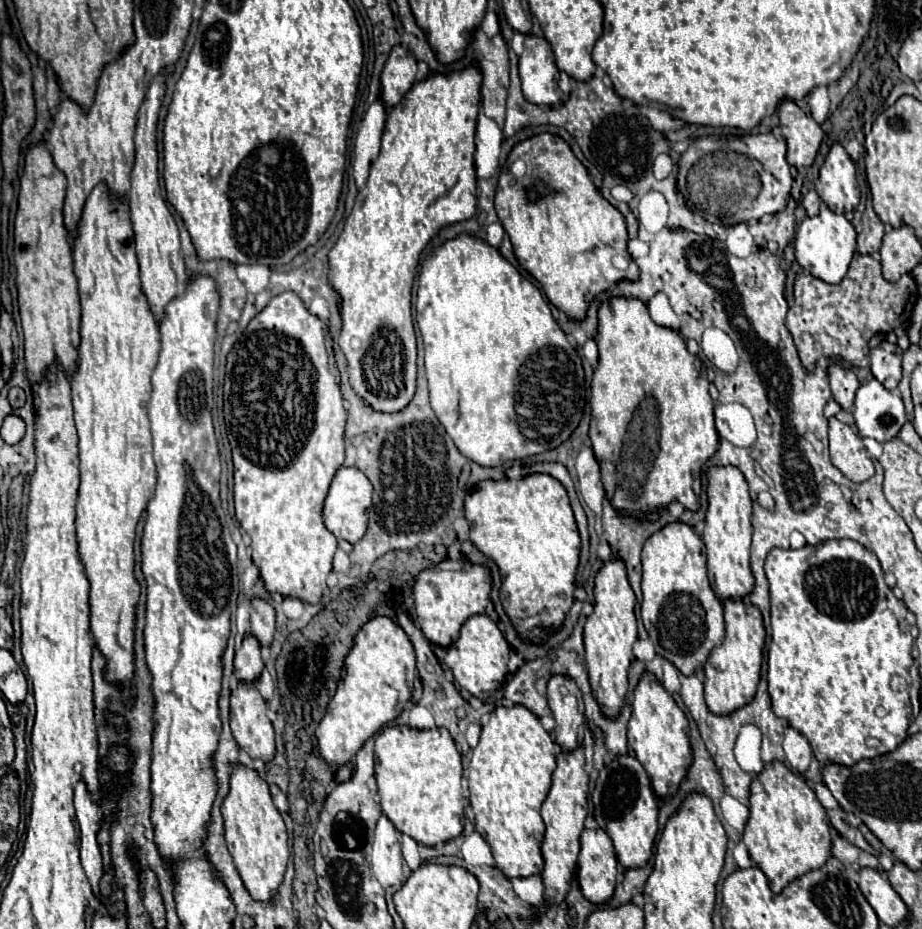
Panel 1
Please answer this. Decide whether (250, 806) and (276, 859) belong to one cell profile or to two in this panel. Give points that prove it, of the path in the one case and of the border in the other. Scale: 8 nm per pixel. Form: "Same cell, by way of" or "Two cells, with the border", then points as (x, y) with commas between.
Same cell, by way of (264, 829)

